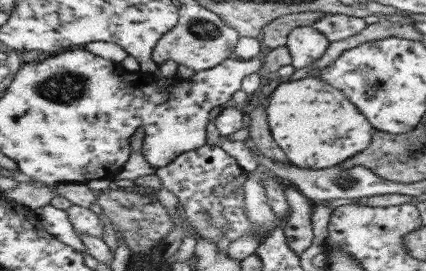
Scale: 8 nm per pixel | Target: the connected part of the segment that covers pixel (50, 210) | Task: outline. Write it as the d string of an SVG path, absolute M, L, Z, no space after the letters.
M47 205L36 209L36 213L39 215L44 228L55 235L59 241L74 247L77 251L80 251L79 253L89 254L86 245L78 238L79 232L76 231L71 223L68 210L61 210Z

